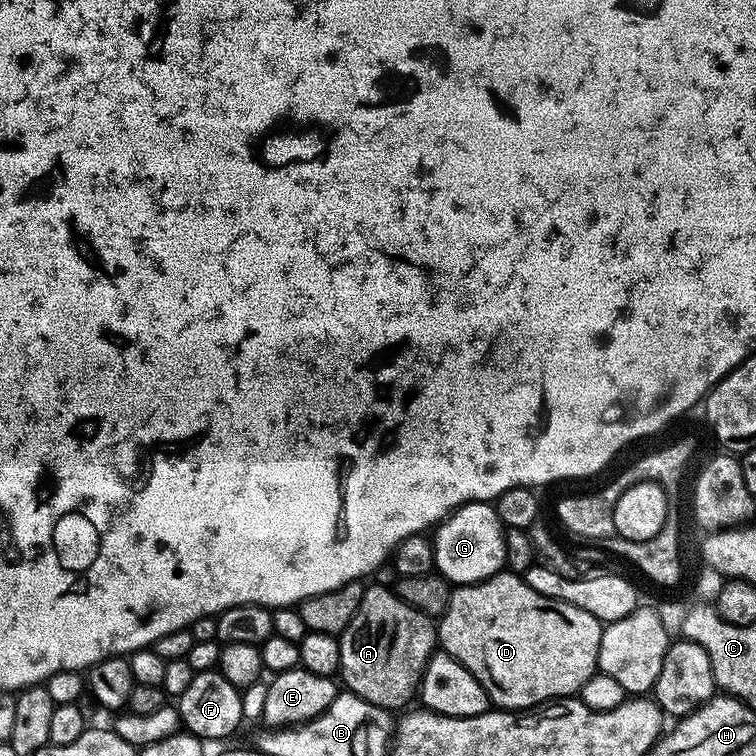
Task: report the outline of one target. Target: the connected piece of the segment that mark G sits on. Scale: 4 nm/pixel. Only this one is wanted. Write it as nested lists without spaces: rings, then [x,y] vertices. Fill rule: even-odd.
[[[488,502],[461,504],[435,529],[435,571],[449,585],[477,584],[496,575],[505,567],[506,542],[504,524],[498,518],[495,507]],[[437,531],[437,532],[436,532]]]

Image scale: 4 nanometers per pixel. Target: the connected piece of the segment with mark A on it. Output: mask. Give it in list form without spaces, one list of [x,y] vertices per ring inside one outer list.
[[[377,584],[365,587],[362,602],[358,602],[358,614],[350,618],[350,626],[341,632],[340,642],[340,670],[339,679],[344,679],[343,687],[353,696],[370,702],[376,708],[393,710],[403,709],[408,699],[417,695],[420,678],[424,675],[424,667],[428,664],[432,653],[438,648],[438,632],[433,621],[422,615],[418,610],[406,606],[396,597],[392,588],[383,588]]]

